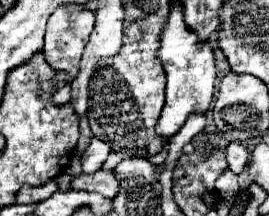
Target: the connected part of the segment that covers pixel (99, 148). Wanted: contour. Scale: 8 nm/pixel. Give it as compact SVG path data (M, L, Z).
M92 137L90 143L88 143L88 147L86 147L86 151L82 153L82 169L84 169L84 173L98 171L100 165L106 161L106 157L108 157L110 151L112 149L104 141Z

